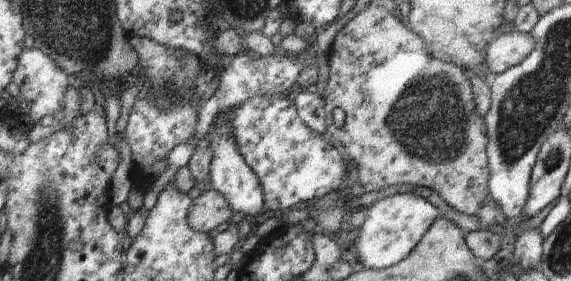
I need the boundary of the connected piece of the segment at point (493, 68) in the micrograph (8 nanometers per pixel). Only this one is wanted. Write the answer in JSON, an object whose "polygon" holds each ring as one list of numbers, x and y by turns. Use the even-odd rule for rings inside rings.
{"polygon":[[511,31,493,38,485,46,485,66,489,76,497,75,518,64,533,50,533,38,528,33]]}

